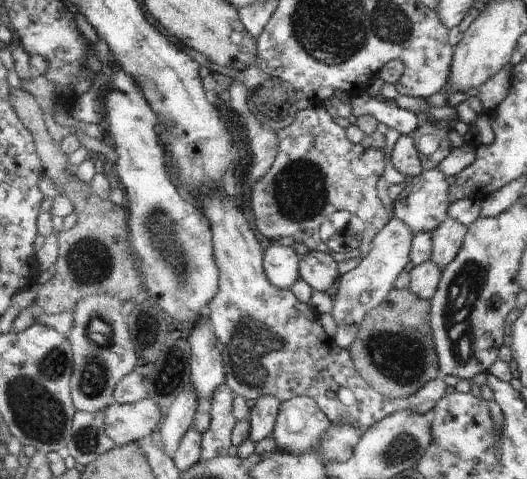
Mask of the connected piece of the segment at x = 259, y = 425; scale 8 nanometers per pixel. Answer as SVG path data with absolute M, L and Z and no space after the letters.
M260 396L250 410L250 440L258 443L268 436L273 436L275 424L281 410L281 400L276 396Z

